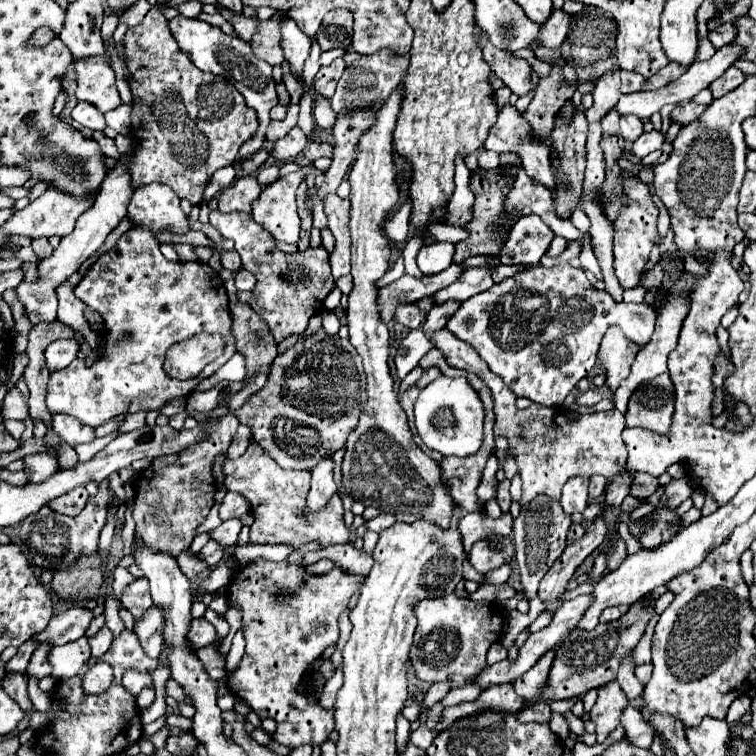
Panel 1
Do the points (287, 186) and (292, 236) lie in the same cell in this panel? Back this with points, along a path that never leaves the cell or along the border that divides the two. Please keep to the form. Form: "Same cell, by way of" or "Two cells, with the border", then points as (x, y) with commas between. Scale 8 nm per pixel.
Same cell, by way of (283, 211)

